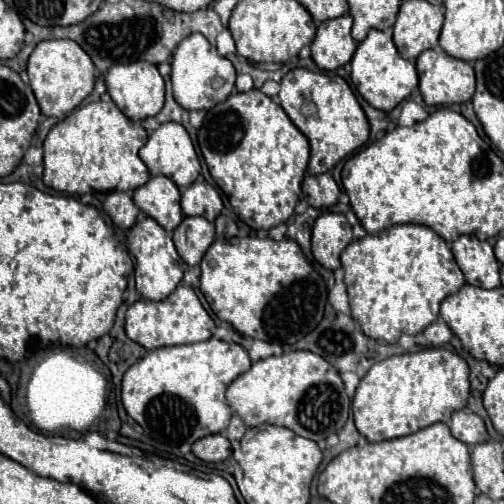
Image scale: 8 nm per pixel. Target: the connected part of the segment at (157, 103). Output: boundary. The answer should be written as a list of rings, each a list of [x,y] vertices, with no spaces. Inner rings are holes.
[[[134,61],[128,65],[112,65],[106,73],[106,89],[118,109],[132,121],[142,121],[146,117],[158,115],[164,105],[164,79],[156,65],[148,61]]]

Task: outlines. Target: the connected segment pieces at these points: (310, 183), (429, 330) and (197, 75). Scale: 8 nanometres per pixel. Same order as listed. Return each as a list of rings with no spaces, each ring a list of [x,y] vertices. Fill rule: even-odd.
[[[322,173],[322,175],[306,175],[302,181],[302,193],[312,207],[330,209],[332,205],[336,205],[340,189],[330,173]]]
[[[438,319],[432,325],[428,325],[422,333],[416,335],[416,343],[420,347],[442,347],[442,345],[450,343],[452,337],[454,335],[452,335],[450,327],[442,319]]]
[[[202,33],[188,35],[174,51],[172,55],[172,89],[174,99],[188,111],[194,109],[212,109],[216,103],[224,101],[234,91],[236,71],[234,65],[220,57],[216,47],[208,43],[208,39]]]

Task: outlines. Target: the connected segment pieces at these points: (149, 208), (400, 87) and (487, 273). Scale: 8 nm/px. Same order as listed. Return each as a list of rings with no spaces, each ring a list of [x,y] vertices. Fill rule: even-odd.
[[[164,175],[150,177],[148,183],[134,191],[134,203],[152,219],[156,219],[168,233],[172,233],[182,221],[180,191]]]
[[[372,29],[368,37],[358,45],[358,49],[352,55],[352,83],[356,91],[374,107],[380,111],[392,111],[398,103],[402,103],[412,89],[418,87],[418,73],[416,65],[404,57],[400,57],[394,41],[390,35],[386,35],[380,29]]]
[[[460,235],[452,243],[452,253],[470,285],[484,289],[500,287],[500,263],[488,241],[480,241],[476,235]]]

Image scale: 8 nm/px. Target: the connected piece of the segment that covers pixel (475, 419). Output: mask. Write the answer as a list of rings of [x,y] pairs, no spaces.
[[[460,409],[452,415],[452,423],[450,423],[450,431],[456,439],[468,443],[470,447],[476,443],[486,441],[486,427],[480,415],[468,411],[468,409]]]

